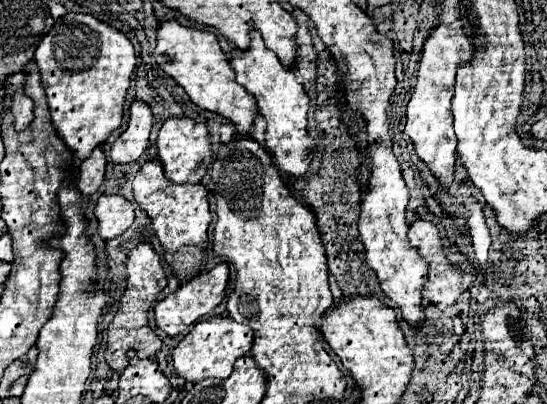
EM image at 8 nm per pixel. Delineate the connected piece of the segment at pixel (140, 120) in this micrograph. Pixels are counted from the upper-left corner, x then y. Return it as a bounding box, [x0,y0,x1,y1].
[111,101,153,163]

